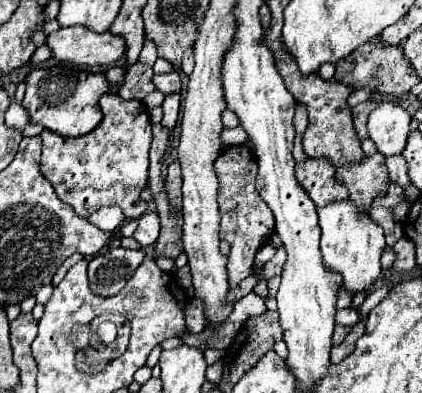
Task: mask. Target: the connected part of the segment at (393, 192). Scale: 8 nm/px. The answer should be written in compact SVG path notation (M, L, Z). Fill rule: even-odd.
M388 180L388 184L389 187L386 196L375 198L372 202L372 206L382 206L391 209L404 200L405 196L403 189L392 182L392 180Z

